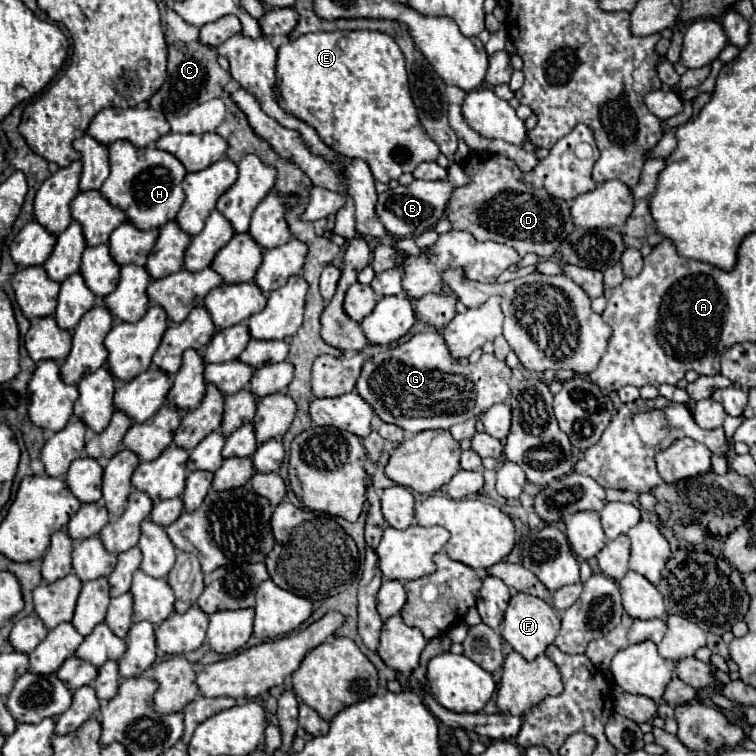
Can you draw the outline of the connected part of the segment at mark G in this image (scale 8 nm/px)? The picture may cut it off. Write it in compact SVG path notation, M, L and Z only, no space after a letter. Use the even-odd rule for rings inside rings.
M428 329L424 333L416 333L408 343L376 353L372 359L364 363L364 371L358 377L358 393L374 407L376 415L384 423L394 423L408 433L420 433L426 429L450 429L456 423L462 423L470 417L486 413L492 405L504 403L510 395L508 381L512 377L512 369L506 359L498 359L494 353L482 353L476 363L458 363L450 355L450 349L438 329Z

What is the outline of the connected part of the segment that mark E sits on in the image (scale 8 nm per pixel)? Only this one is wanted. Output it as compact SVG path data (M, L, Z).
M332 31L308 33L278 49L278 103L298 119L310 123L322 141L346 157L364 159L378 181L388 183L402 173L412 173L422 161L436 161L440 155L438 145L426 135L418 121L416 105L410 97L406 61L394 39L380 31Z

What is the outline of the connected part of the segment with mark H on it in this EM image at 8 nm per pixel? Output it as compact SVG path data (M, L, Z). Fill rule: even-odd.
M120 139L110 147L110 177L100 187L102 195L110 199L110 203L118 203L130 223L140 229L158 229L168 221L176 219L178 209L184 203L182 179L186 175L184 165L168 151L162 151L154 145L144 149L134 147L130 141Z

